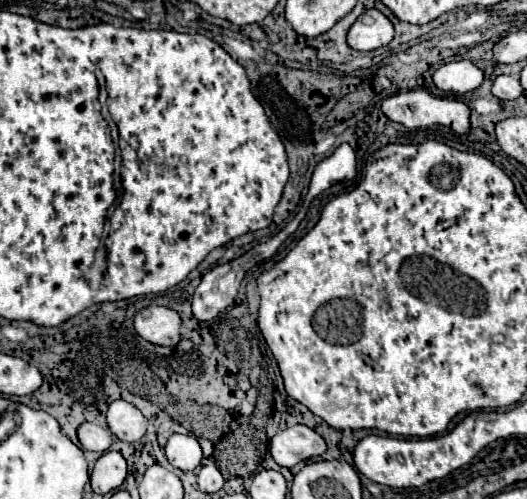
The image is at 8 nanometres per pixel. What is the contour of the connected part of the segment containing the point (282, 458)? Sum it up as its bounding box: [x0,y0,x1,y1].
[270,424,326,468]

